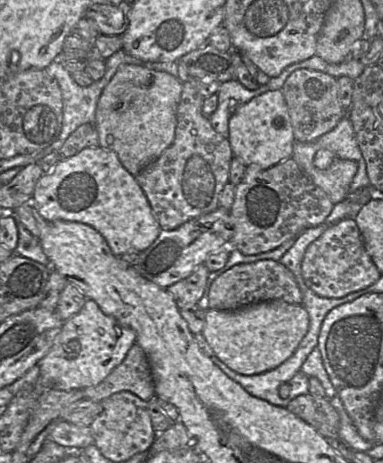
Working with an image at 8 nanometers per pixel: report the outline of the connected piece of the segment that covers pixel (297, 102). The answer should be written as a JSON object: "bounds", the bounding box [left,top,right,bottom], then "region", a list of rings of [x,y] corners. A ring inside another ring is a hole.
{"bounds":[281,69,347,142],"region":[[[296,69],[281,89],[287,103],[296,141],[312,142],[331,131],[347,115],[339,99],[337,78],[321,71]]]}

